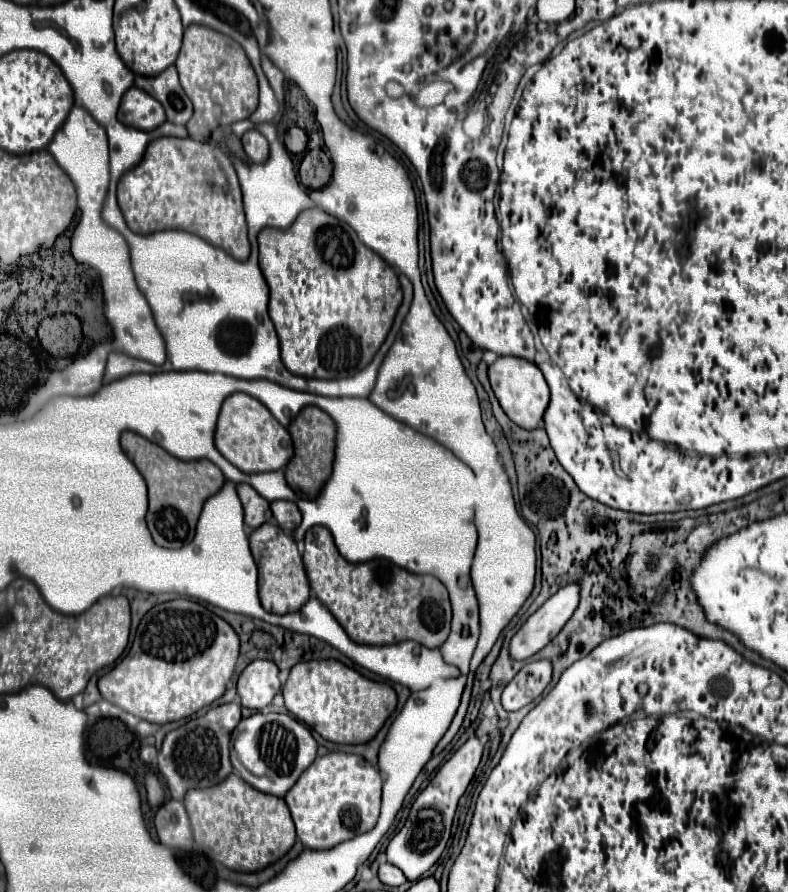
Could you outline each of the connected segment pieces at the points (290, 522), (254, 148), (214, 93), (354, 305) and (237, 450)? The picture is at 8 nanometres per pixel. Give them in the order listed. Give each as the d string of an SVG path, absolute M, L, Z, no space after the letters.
M274 501L272 503L272 513L278 521L278 525L286 531L286 533L292 533L300 521L302 521L302 515L300 515L300 509L296 507L296 503L292 501Z
M256 129L242 135L242 145L252 163L264 163L268 159L268 141Z
M200 25L184 31L180 55L176 59L180 85L194 103L194 115L186 123L188 135L196 141L208 141L216 127L226 127L248 119L258 107L258 79L242 47L230 37Z
M318 207L302 211L298 215L298 219L292 223L292 227L288 227L288 229L264 229L264 231L260 231L258 243L260 243L260 269L264 273L268 287L270 287L270 305L268 305L270 319L274 321L278 337L280 337L282 361L284 361L286 369L290 373L300 375L300 377L314 377L314 379L342 379L342 377L352 377L354 373L362 371L372 361L372 357L376 355L380 345L384 343L384 339L386 339L386 335L394 323L394 315L402 303L402 287L400 287L400 281L396 281L398 275L394 273L394 269L390 265L386 267L384 261L358 239L356 231L352 231L352 227L348 223L328 215L326 211L322 211Z
M234 393L224 401L216 425L216 447L232 465L244 473L284 469L294 455L294 445L288 429L282 427L258 399L246 393Z

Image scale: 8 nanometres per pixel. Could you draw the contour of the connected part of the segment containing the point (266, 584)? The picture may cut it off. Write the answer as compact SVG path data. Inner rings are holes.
M266 523L258 527L250 535L250 549L258 565L258 585L260 585L260 601L268 613L294 613L298 611L310 597L310 585L306 577L306 569L298 547L290 535L286 535L278 525Z

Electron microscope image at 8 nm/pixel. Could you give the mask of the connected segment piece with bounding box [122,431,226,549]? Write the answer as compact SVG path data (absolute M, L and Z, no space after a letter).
M130 431L122 433L122 449L128 455L128 459L136 465L136 469L142 473L148 485L150 507L146 523L152 533L152 539L160 547L168 549L180 549L188 545L194 537L202 505L208 497L212 497L222 489L226 481L224 473L210 461L180 461L170 453L166 453L160 445L154 445L142 435Z

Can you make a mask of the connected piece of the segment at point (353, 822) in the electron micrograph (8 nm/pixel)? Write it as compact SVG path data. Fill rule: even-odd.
M330 753L318 757L286 793L284 801L296 823L296 835L306 849L332 849L342 841L370 831L380 815L382 777L360 755Z

